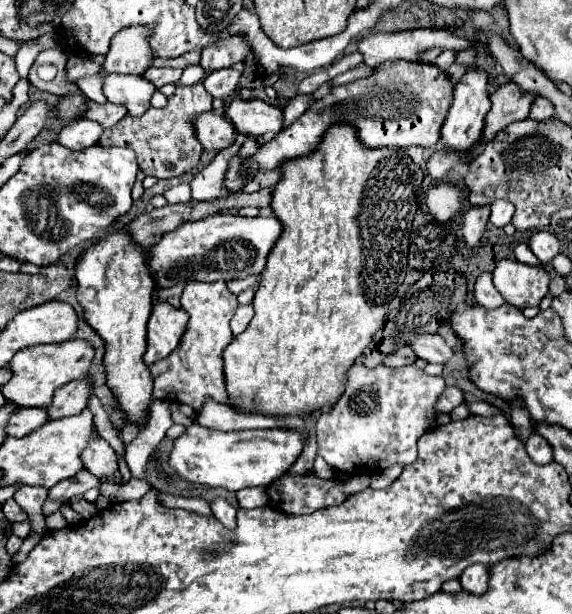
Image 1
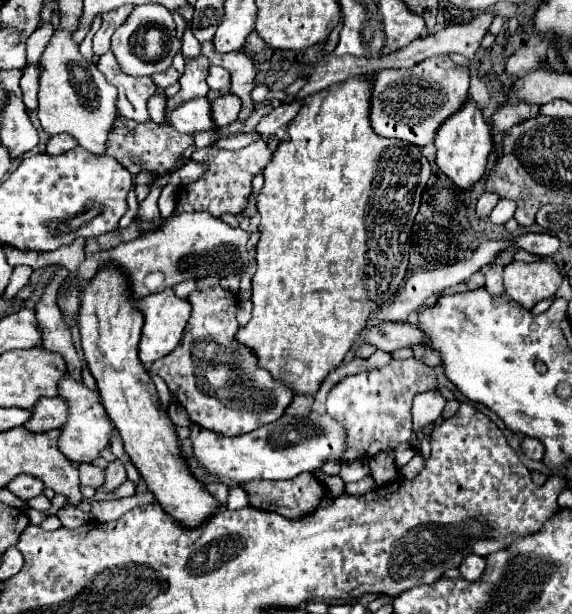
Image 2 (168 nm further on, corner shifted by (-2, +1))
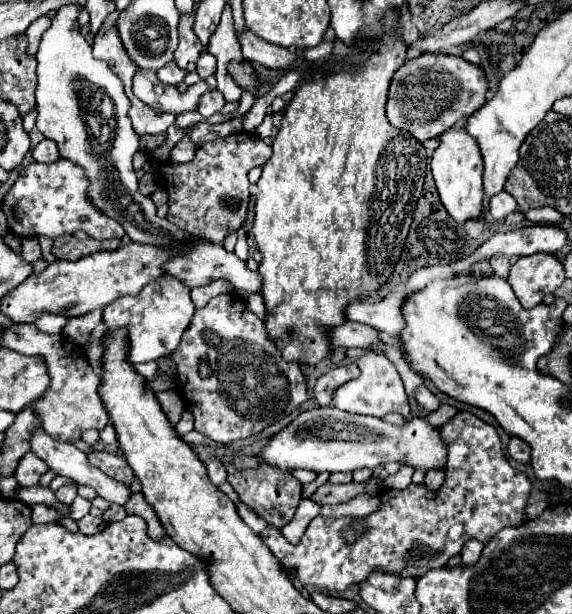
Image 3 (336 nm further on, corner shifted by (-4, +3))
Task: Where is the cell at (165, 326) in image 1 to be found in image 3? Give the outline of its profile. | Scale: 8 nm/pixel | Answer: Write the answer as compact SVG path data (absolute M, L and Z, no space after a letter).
M166 274L162 280L154 280L154 284L142 288L138 296L122 296L114 300L114 304L108 304L102 312L102 322L106 324L108 332L118 328L128 332L128 362L138 364L172 354L178 348L182 332L188 328L194 310L190 288L186 288L186 284L182 284L178 278Z

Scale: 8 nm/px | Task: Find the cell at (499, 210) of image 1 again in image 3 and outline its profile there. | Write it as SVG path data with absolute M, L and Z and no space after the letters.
M498 192L498 196L492 196L490 198L490 204L488 204L488 210L490 214L496 218L496 220L502 220L506 218L510 212L516 212L518 206L516 206L516 200L508 194L508 192Z

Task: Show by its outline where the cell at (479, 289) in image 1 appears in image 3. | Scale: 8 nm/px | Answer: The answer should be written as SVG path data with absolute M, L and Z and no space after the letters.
M492 256L492 258L490 258L490 264L492 264L492 268L494 268L494 274L498 274L498 276L502 276L502 278L508 276L510 258L506 258L506 256Z

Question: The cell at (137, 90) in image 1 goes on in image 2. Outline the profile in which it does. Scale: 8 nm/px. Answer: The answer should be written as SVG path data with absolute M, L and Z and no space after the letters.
M112 52L102 54L96 66L108 78L108 82L112 82L112 86L116 86L116 90L118 90L118 98L116 98L118 114L128 120L134 120L134 122L150 120L146 102L156 92L156 84L152 82L152 78L150 76L134 78L134 76L124 74L118 68Z

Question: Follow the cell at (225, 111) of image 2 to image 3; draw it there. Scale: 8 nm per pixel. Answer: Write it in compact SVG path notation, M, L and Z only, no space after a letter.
M208 90L206 94L202 94L202 100L198 102L198 108L196 108L196 110L198 110L204 118L208 118L208 116L220 112L220 108L222 108L224 104L226 104L226 102L224 102L224 96L222 96L218 90Z

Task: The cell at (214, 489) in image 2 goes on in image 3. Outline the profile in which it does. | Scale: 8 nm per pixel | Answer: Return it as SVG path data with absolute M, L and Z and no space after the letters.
M212 456L212 458L208 458L204 464L206 464L206 468L208 468L208 478L212 480L214 486L220 486L222 482L226 482L226 470L224 470L220 458Z

